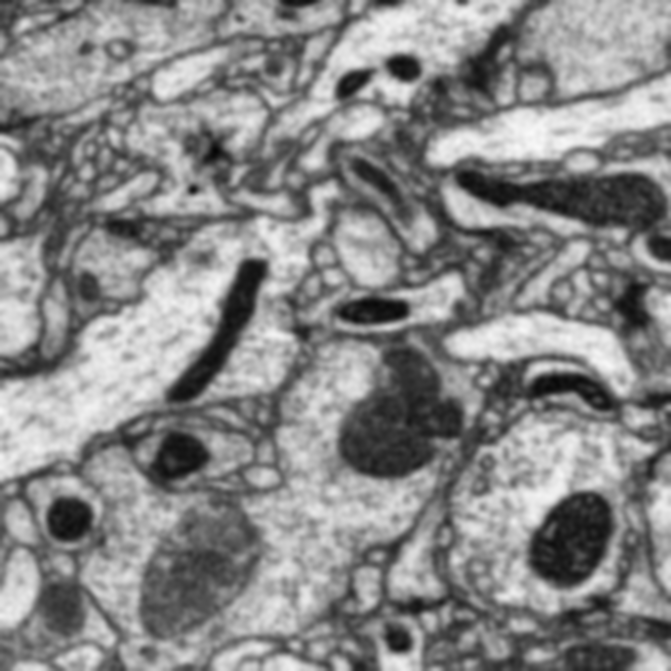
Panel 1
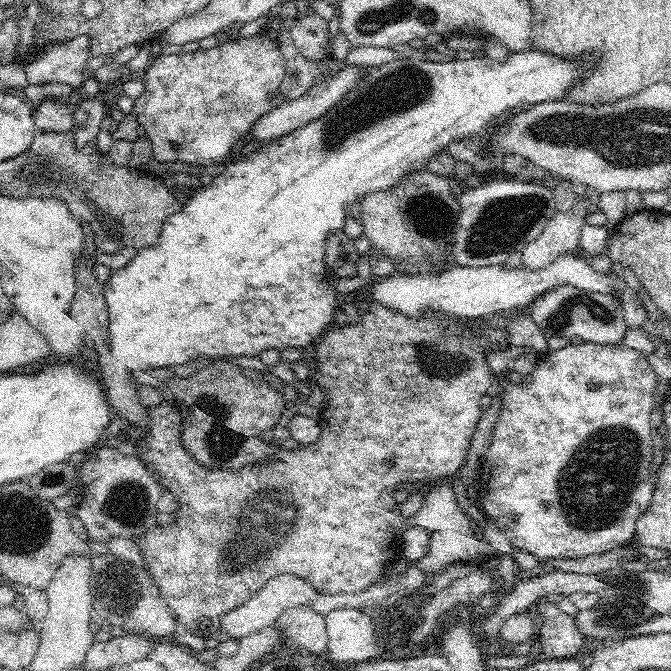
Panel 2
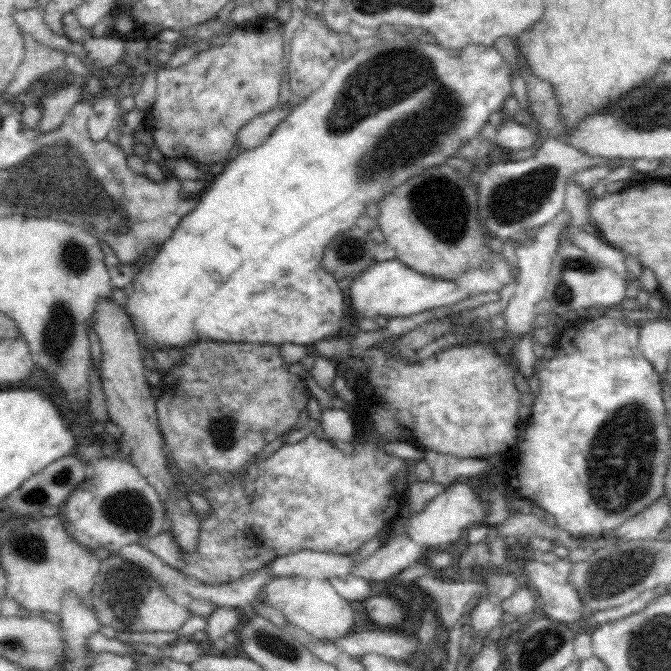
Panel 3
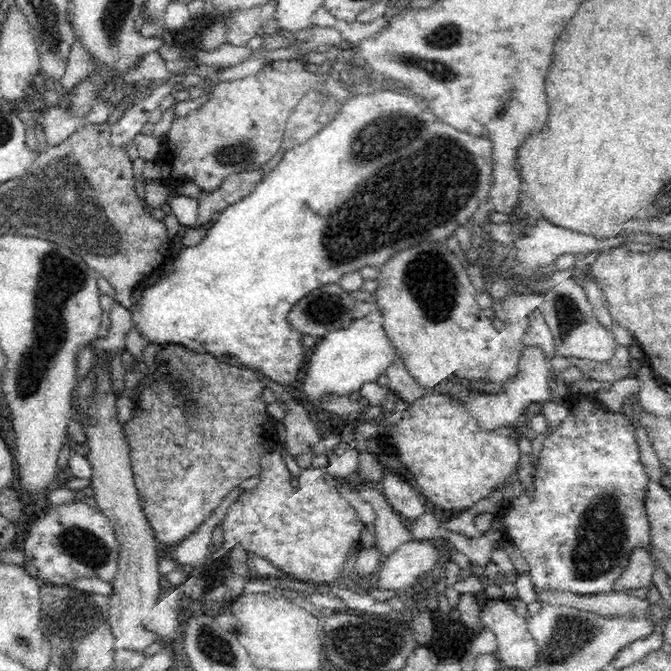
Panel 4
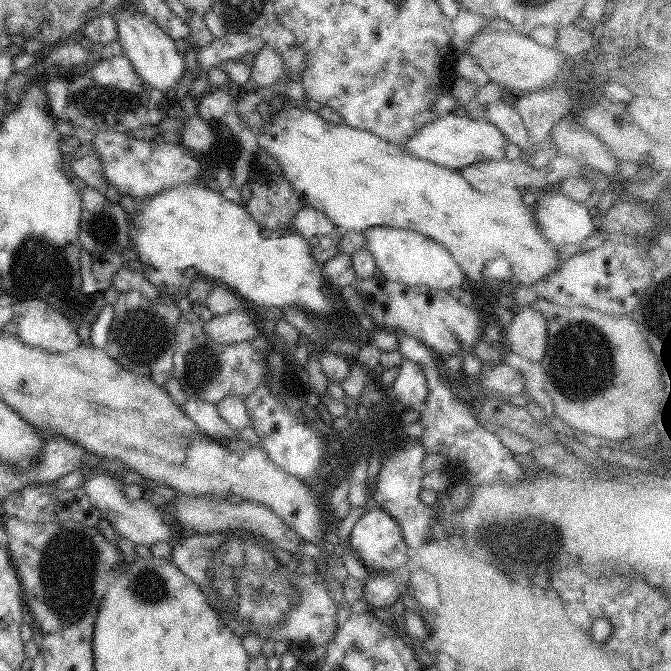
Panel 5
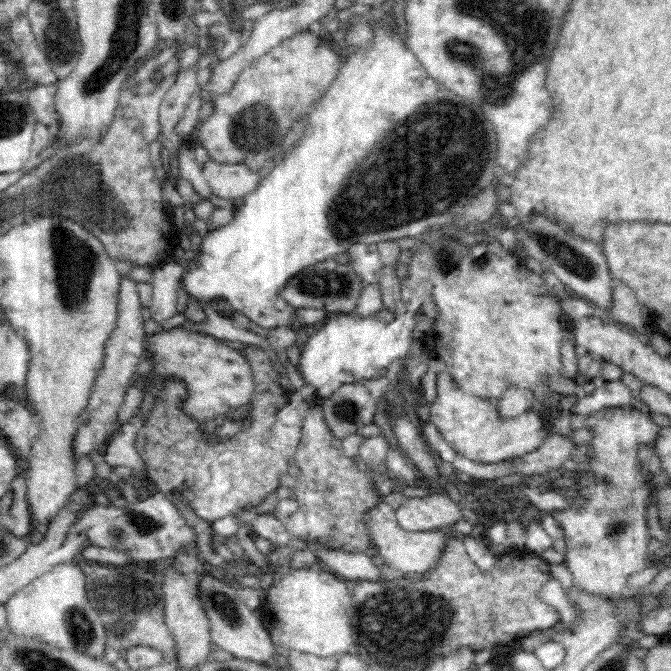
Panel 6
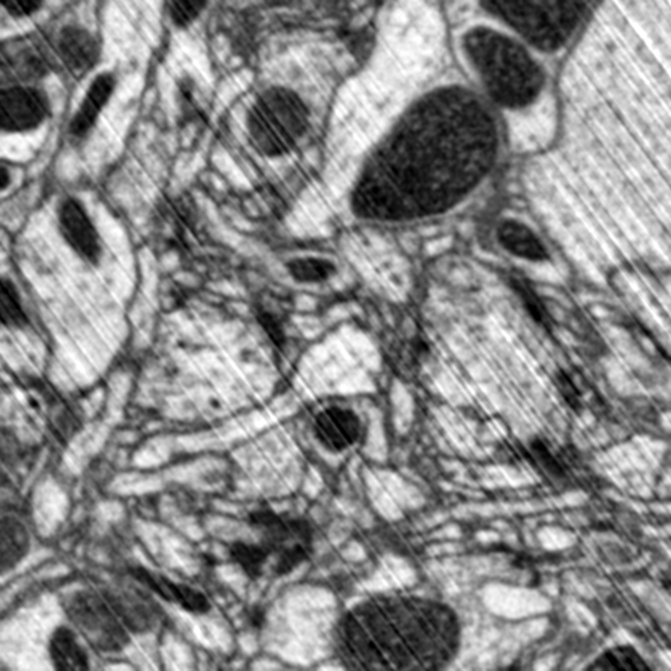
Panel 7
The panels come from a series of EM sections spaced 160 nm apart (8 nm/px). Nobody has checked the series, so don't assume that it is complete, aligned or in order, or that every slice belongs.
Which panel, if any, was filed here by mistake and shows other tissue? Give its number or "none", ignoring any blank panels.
5

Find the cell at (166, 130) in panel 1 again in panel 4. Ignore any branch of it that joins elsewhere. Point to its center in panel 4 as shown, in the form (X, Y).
(242, 128)

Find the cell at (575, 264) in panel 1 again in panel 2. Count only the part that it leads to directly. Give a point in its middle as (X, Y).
(562, 234)

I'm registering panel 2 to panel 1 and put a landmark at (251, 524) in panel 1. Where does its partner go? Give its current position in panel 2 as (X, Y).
(303, 485)

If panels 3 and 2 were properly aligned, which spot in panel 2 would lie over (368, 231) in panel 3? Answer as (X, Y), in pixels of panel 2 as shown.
(363, 243)

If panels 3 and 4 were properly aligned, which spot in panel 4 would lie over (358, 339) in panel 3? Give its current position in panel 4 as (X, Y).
(329, 392)

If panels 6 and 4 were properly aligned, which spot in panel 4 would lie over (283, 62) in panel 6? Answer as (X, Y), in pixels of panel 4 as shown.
(278, 85)

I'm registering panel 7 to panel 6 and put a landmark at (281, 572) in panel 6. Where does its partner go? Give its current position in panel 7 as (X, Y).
(269, 581)

